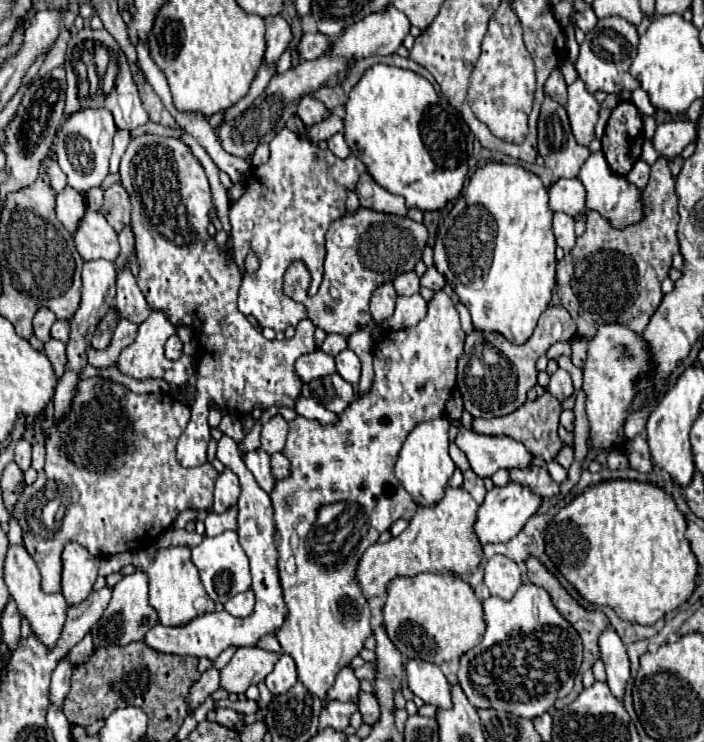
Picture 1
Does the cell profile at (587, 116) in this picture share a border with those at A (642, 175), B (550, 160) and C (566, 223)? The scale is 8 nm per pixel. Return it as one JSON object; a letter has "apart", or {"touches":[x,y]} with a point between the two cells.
{"A":"apart","B":{"touches":[571,128]},"C":"apart"}

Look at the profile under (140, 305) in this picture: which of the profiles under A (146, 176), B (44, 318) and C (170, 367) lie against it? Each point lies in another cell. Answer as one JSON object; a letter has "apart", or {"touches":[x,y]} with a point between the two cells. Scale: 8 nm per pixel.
{"A":{"touches":[142,293]},"B":"apart","C":{"touches":[146,317]}}

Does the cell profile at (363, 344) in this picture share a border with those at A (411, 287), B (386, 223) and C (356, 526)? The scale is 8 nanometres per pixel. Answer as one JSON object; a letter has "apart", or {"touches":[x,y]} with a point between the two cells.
{"A":"apart","B":{"touches":[359,329]},"C":{"touches":[373,371]}}

